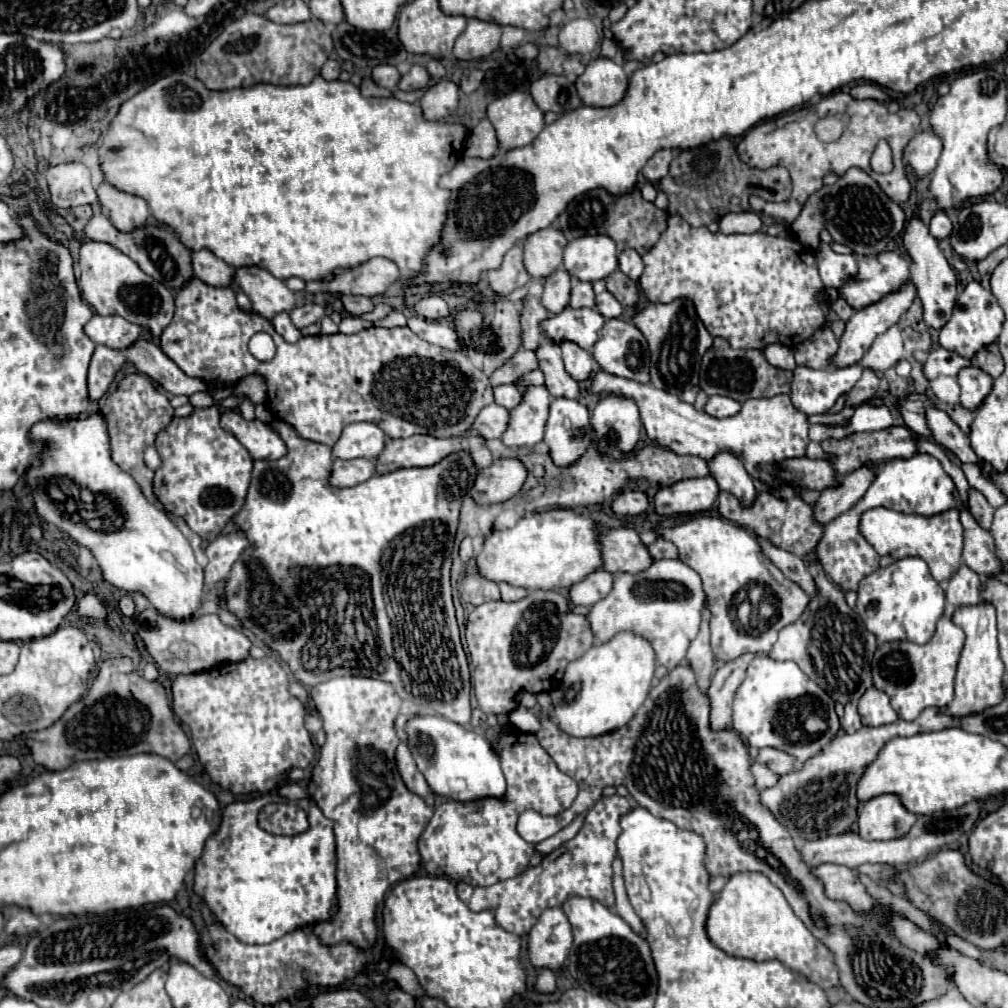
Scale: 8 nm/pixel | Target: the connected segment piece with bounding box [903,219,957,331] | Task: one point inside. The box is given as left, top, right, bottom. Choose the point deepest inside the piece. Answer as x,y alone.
936,283

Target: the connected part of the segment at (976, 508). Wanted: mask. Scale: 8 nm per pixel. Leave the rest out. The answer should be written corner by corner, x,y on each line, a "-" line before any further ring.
971,487
971,489
969,489
967,505
969,505
971,515
977,519
977,523
979,523
983,529
989,529
989,527
991,527
991,521
993,521
995,509
987,503
987,499
983,497
983,493
979,493
977,489

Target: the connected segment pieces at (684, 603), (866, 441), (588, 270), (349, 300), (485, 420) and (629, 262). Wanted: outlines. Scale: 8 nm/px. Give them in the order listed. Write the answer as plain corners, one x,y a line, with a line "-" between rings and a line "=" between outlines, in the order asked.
663,559
655,561
647,571
637,575
615,575
611,593
595,603
587,617
597,641
607,643
619,631
631,631
651,643
657,663
673,669
685,659
689,643
699,633
703,601
705,593
701,587
701,577
679,559
=
893,425
893,427
887,427
883,431
869,431
869,433
853,433
849,435
847,439
843,441
835,441
835,439
829,439
829,441
823,441
821,443
823,449
831,455
835,455
831,459
835,471
839,475
847,475
863,465
871,467
871,465
881,465
885,461
891,461
891,459
897,459
897,457
905,457
909,459
911,455
917,453
917,439
913,439
913,433
911,429
903,427
903,425
=
584,235
565,247
563,267
581,281
599,281
617,269
617,247
607,235
=
341,295
341,303
347,313
351,315
363,315
373,309
373,301
369,297
357,297
357,295
=
491,403
477,415
473,431
477,431
485,439
499,439
507,429
507,419
509,411
497,403
=
625,249
623,253
619,253
619,269
629,275
633,281
637,281
643,273
643,261
641,255
635,249

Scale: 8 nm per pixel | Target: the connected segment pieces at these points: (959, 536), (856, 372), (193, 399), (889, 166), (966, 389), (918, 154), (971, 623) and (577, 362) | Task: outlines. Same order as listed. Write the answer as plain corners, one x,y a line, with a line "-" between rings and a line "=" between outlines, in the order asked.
875,507
861,515
859,533
873,545
879,555
891,555
893,559
903,557
921,557
927,561
929,571
935,581
947,581
963,563
963,527
959,523
959,511
949,509
939,515
923,517
923,515
905,515
893,509
=
797,365
793,373
793,405
807,415
821,415
827,413
841,395
851,391
863,373
863,367
851,365
843,369
811,369
=
201,391
201,393
193,393
193,395
189,395
189,403
191,403
193,407
211,407
215,401
213,401
213,397
211,397
209,393
=
885,140
879,141
871,157
871,168
877,173
888,173
893,169
892,152
=
963,367
957,375
957,383
961,387
961,405
965,409
979,407
993,387
991,375
979,371
979,367
=
931,131
917,133
905,147
905,161
913,169
917,179
923,179
933,173
937,159
941,155
941,141
=
979,601
975,605
967,607
957,607
953,613
953,623
959,625
967,639
965,647
961,651
959,667
957,667
957,677
955,677
955,699
947,705
949,715
971,715
979,713
995,703
999,703
1005,697
1003,689
1003,661
999,657
999,647
997,647
997,627
995,627
995,609
987,601
=
559,343
561,353
563,353
563,363
567,373
575,379
575,381
585,381
589,379
589,375
593,373
593,357
589,351
581,349
577,343

